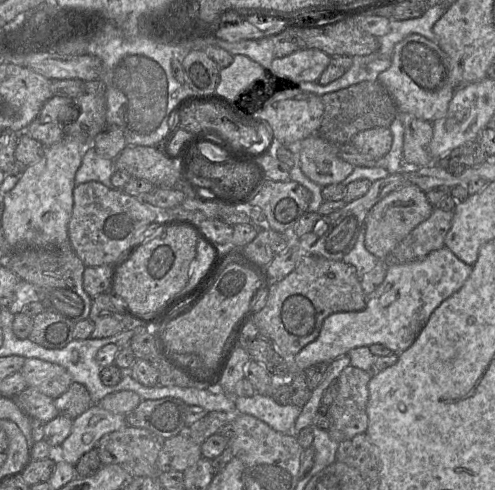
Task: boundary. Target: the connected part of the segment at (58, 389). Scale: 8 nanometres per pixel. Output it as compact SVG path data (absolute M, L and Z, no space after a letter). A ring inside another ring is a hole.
M26 359L20 370L27 387L56 399L73 383L72 376L63 367L40 359Z

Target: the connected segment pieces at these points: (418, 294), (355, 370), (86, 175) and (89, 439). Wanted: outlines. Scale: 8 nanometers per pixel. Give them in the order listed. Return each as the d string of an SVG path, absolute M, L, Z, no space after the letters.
M447 247L412 263L389 264L382 284L368 295L365 309L328 316L318 338L290 358L292 370L305 372L312 365L330 363L354 348L373 344L385 345L392 354L404 352L415 342L433 311L462 288L471 272L472 266L458 259Z
M351 365L340 373L337 396L328 407L331 424L327 431L333 441L341 443L367 431L366 409L371 377L371 372Z
M91 146L86 147L82 162L75 175L75 186L97 181L108 188L114 188L111 177L115 172L115 162L111 159L101 157Z
M93 404L73 420L71 433L56 451L56 457L75 466L85 453L97 448L104 435L126 425L126 415L112 413Z

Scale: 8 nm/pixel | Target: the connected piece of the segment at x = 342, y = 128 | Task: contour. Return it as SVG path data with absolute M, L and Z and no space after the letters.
M362 81L347 88L324 94L323 117L318 135L332 144L349 143L357 133L376 127L388 127L398 108L387 89L377 81Z

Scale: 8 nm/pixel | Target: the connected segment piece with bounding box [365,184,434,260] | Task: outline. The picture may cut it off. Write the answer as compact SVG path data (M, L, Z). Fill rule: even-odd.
M408 184L389 193L375 204L365 219L365 247L379 260L384 260L420 223L428 219L434 207L426 193L415 184Z

